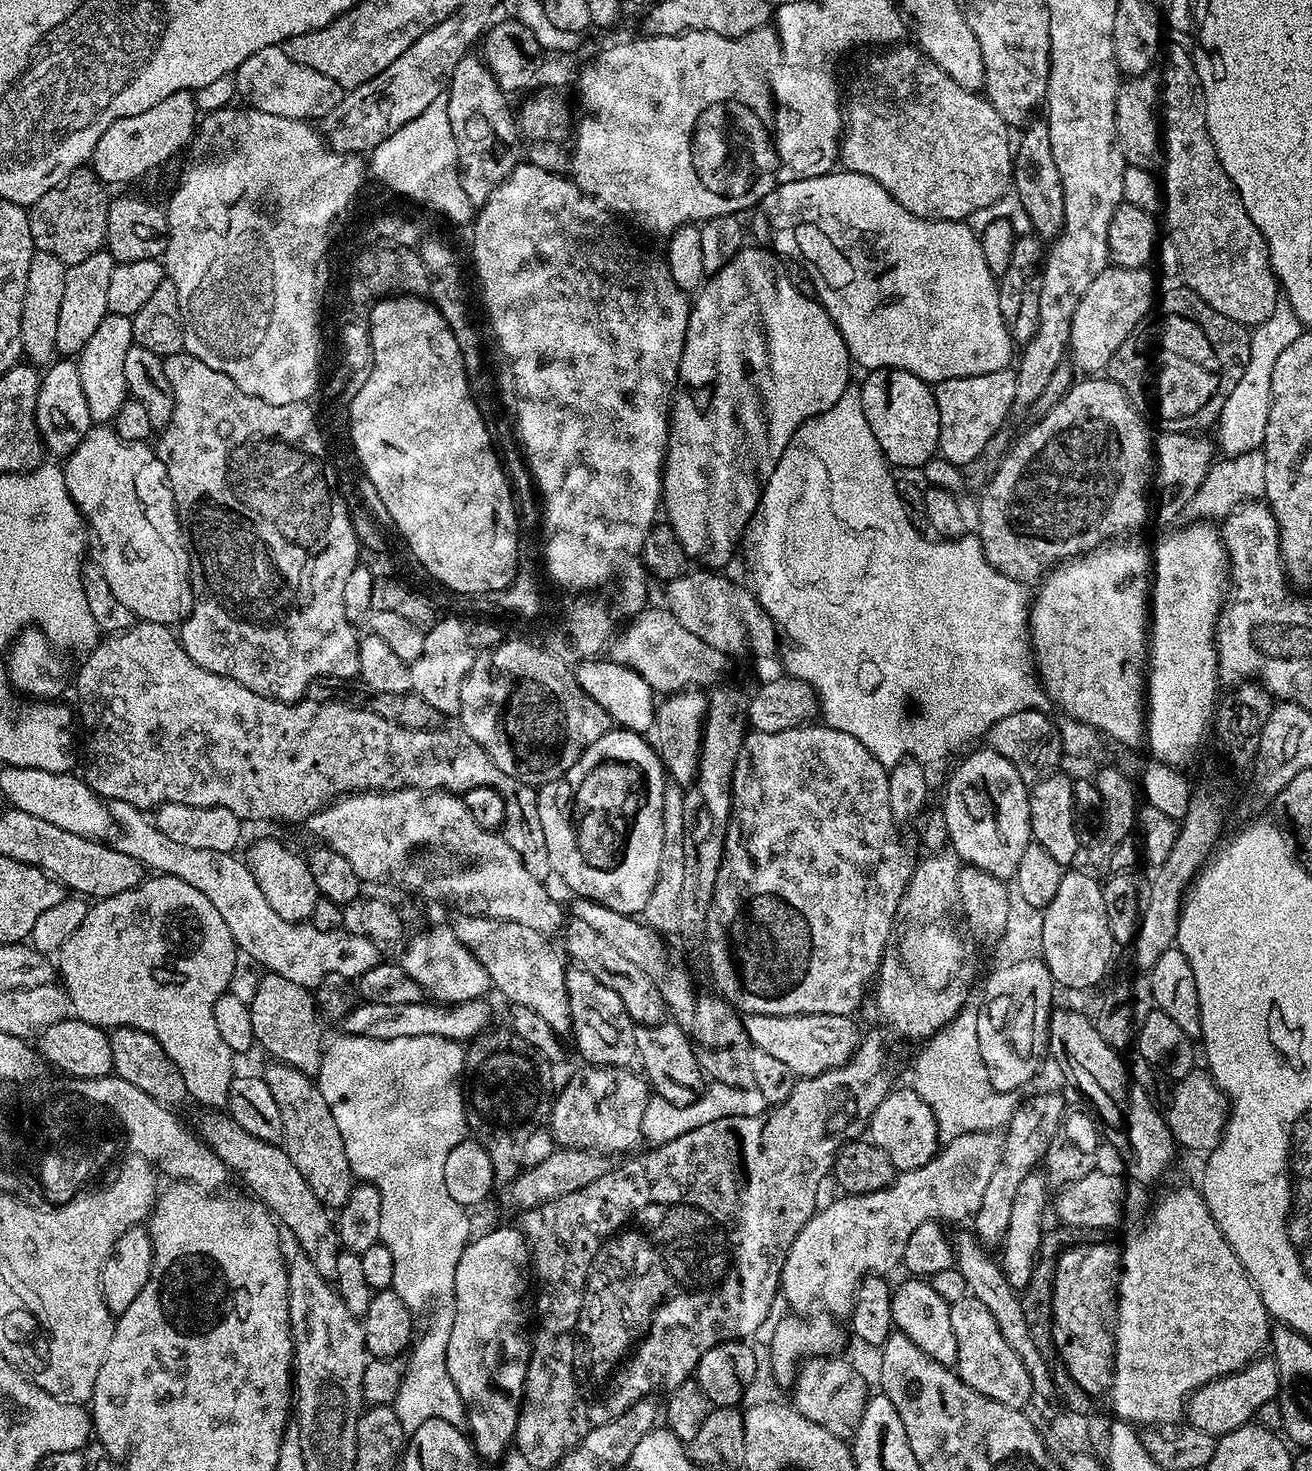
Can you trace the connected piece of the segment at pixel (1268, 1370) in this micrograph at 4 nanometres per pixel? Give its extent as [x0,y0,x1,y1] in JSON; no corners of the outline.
[1186,1358,1280,1438]

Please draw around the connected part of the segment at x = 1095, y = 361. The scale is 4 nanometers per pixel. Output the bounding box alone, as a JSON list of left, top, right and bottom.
[1068,266,1158,373]

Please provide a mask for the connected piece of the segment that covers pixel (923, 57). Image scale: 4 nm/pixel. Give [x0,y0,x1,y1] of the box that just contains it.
[838,42,1014,221]

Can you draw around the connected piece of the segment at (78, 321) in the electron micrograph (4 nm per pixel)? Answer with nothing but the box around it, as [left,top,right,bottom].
[54,250,116,357]

